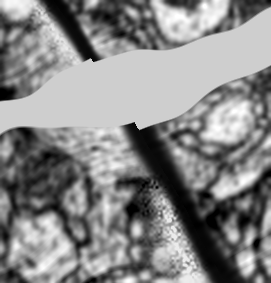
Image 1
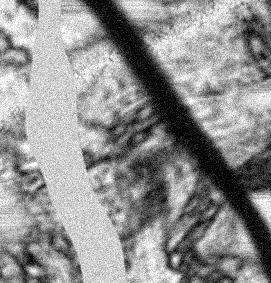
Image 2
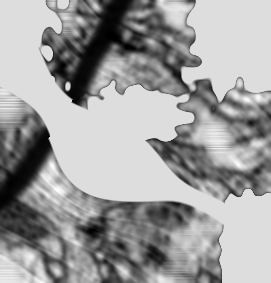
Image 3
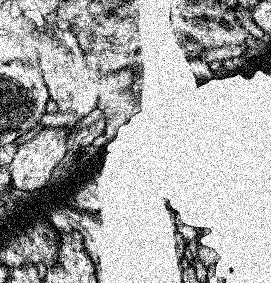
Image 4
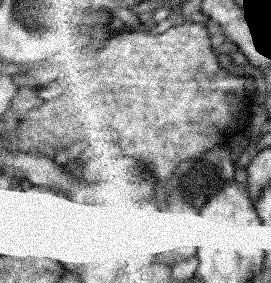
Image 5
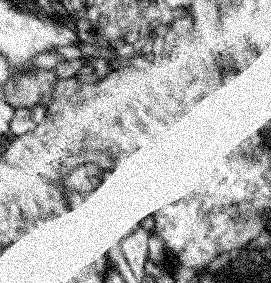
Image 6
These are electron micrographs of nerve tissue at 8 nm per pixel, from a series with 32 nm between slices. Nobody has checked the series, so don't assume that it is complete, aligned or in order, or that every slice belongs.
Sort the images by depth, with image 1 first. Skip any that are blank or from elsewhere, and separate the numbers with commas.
1, 3, 2, 6, 5, 4

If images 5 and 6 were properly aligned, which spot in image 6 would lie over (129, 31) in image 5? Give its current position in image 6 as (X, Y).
(129, 66)

